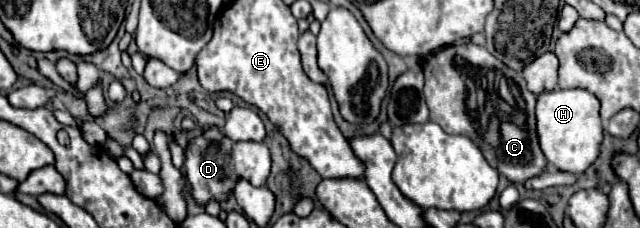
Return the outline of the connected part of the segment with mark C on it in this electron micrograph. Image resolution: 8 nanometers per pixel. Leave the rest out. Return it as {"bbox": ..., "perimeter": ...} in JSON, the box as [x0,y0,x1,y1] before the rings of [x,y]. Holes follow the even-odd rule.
{"bbox":[423,43,547,183],"perimeter":[[[465,43],[465,45],[449,45],[433,53],[423,63],[425,73],[425,99],[431,111],[431,121],[439,123],[443,131],[469,137],[481,151],[491,167],[499,171],[499,175],[507,177],[511,183],[525,183],[531,177],[547,171],[547,159],[539,151],[539,141],[535,135],[535,95],[527,89],[525,79],[519,71],[509,69],[497,57],[493,57],[485,47]],[[487,71],[501,71],[509,81],[511,89],[517,89],[515,103],[511,111],[481,111],[481,107],[471,107],[467,79],[487,79]]]}

